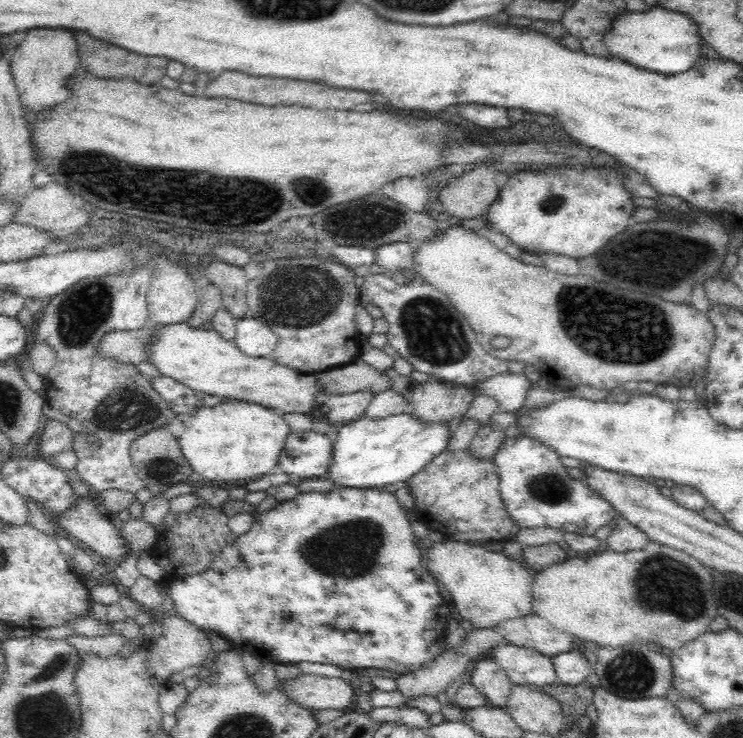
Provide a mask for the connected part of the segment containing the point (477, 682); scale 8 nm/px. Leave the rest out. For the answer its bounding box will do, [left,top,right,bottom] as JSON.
[470,658,514,709]

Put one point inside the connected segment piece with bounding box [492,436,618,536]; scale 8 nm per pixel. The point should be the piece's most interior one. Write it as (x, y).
(537, 492)

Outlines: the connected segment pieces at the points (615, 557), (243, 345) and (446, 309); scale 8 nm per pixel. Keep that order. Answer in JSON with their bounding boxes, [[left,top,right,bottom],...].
[[532,541,718,652],[235,316,278,358],[358,273,508,385]]

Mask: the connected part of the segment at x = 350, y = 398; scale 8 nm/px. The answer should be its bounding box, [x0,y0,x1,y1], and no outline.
[323,392,374,426]

